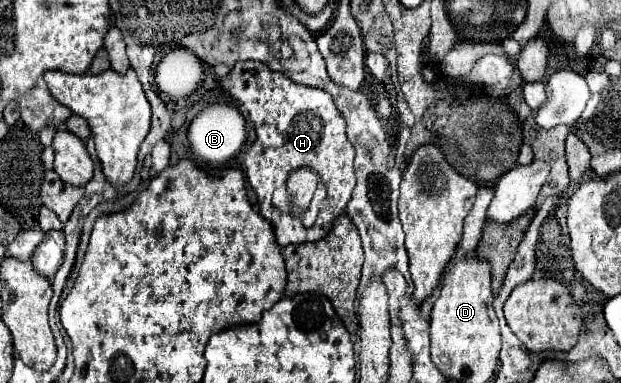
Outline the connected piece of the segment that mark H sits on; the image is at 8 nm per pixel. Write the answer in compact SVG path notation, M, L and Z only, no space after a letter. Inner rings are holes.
M237 61L229 75L221 79L221 87L229 91L231 97L241 103L241 107L245 107L249 119L255 125L257 139L245 153L243 165L249 185L259 197L259 211L265 219L273 223L279 245L285 247L289 243L323 239L331 231L335 217L345 213L345 207L355 187L355 149L345 135L345 121L337 111L331 95L323 89L293 83L283 73L269 71L261 61ZM301 167L307 167L319 175L319 183L311 202L319 201L317 221L309 229L303 227L297 217L281 213L271 203L273 189L283 185L291 171Z

